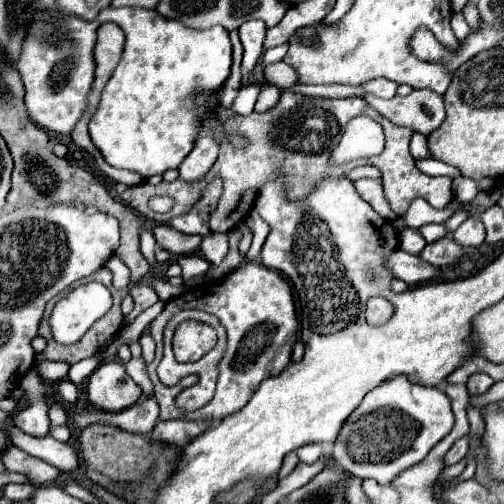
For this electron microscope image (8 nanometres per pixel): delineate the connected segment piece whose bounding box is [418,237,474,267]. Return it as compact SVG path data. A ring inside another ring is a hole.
M442 237L436 243L428 243L418 257L422 257L424 261L428 261L434 267L442 267L442 265L456 263L460 257L464 257L470 251L474 251L474 249L464 249L464 247L456 245L456 241L452 237Z

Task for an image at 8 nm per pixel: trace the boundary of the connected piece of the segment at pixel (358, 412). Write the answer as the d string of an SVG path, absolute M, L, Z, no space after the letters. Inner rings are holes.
M398 375L366 393L362 403L348 415L334 441L332 457L344 471L386 485L400 475L400 471L420 463L428 451L450 433L452 425L454 415L444 391L410 383Z

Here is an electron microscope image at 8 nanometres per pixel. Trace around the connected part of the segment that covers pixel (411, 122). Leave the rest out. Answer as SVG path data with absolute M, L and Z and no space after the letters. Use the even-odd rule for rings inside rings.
M428 89L412 91L408 97L396 95L392 99L378 99L366 93L362 95L362 99L380 115L390 119L394 125L410 127L422 135L428 135L438 129L446 117L442 95Z

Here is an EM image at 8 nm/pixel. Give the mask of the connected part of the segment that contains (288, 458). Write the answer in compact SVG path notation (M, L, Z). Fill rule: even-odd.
M296 452L288 453L283 460L282 466L278 473L278 478L282 479L289 475L294 470L298 462L299 459L298 456L296 455Z

